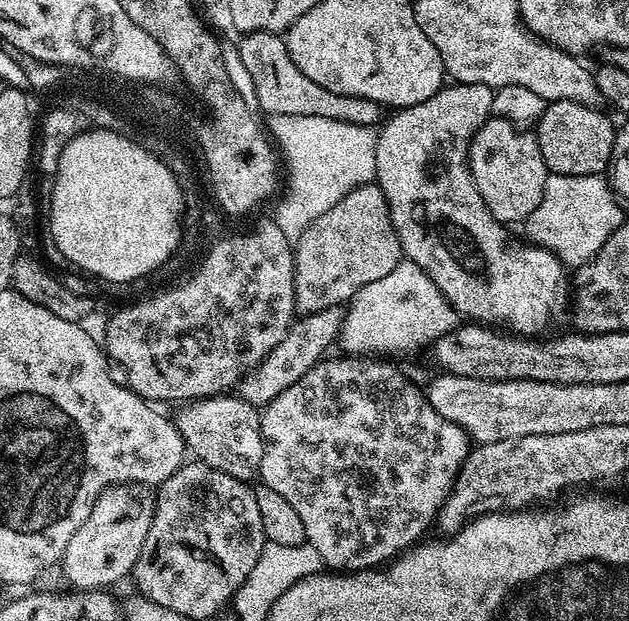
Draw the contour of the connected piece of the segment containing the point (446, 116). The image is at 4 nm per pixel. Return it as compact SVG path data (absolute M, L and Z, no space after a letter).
M460 83L446 84L431 99L427 99L418 105L412 105L406 109L398 109L392 114L393 118L386 120L380 126L377 133L377 146L375 147L375 171L377 176L375 183L383 191L385 202L391 215L391 223L399 235L402 254L408 260L416 262L420 269L427 274L439 287L439 291L449 300L449 305L462 318L472 319L477 323L488 323L493 327L505 327L510 321L514 325L516 332L521 335L537 335L541 328L549 321L552 313L557 313L561 309L561 300L567 297L567 277L565 281L566 266L562 265L561 260L546 249L540 248L532 243L526 243L524 240L516 241L509 237L509 233L502 222L489 214L489 208L483 203L483 195L475 187L473 177L469 174L469 144L473 142L473 136L483 127L483 123L488 121L493 112L494 90L487 88L486 85L463 85Z

